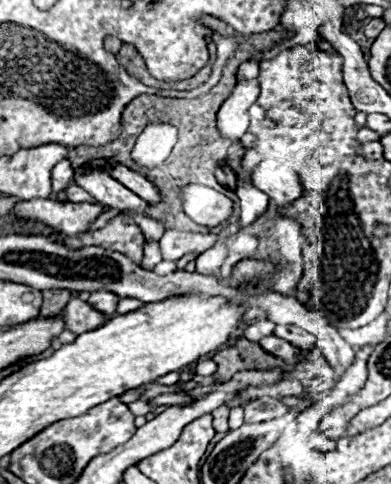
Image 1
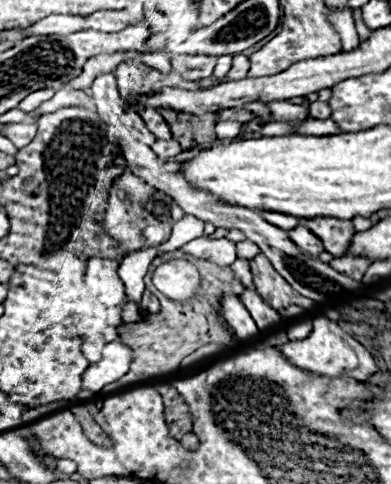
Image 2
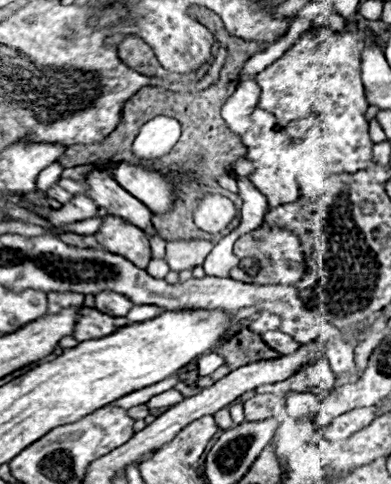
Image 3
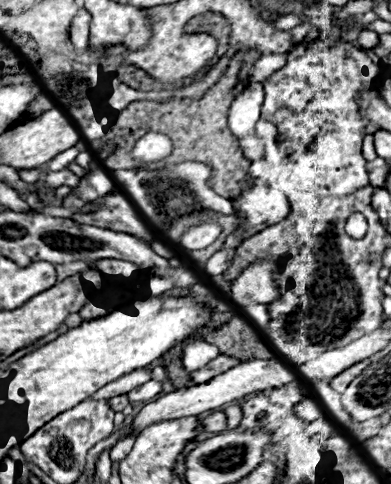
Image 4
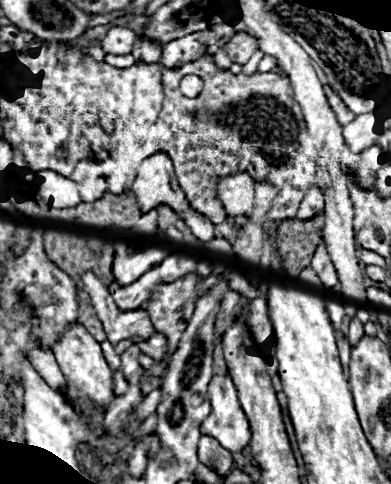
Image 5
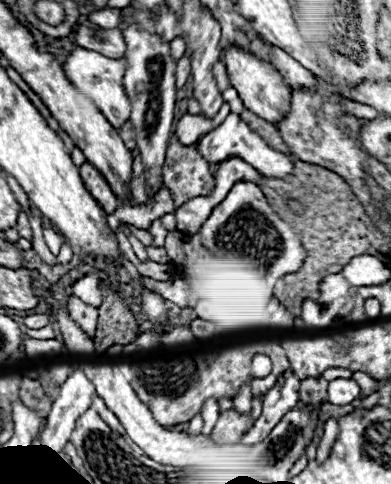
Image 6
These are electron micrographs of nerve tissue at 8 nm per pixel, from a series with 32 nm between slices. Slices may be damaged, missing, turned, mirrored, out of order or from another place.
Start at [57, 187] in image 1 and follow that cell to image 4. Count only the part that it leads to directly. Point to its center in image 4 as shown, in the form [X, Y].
[62, 161]

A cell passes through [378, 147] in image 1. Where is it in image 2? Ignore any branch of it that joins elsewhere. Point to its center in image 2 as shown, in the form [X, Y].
[1, 272]

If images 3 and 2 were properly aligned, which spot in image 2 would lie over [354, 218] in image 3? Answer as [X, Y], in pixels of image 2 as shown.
[49, 215]

